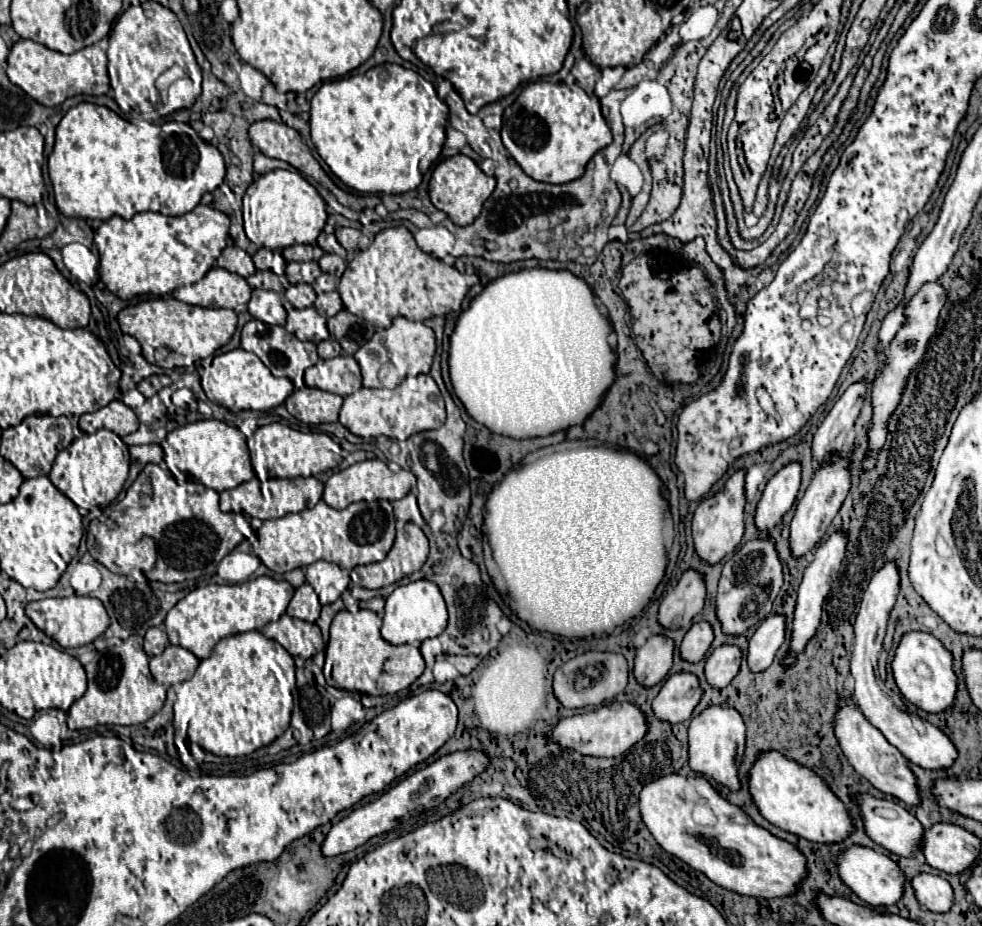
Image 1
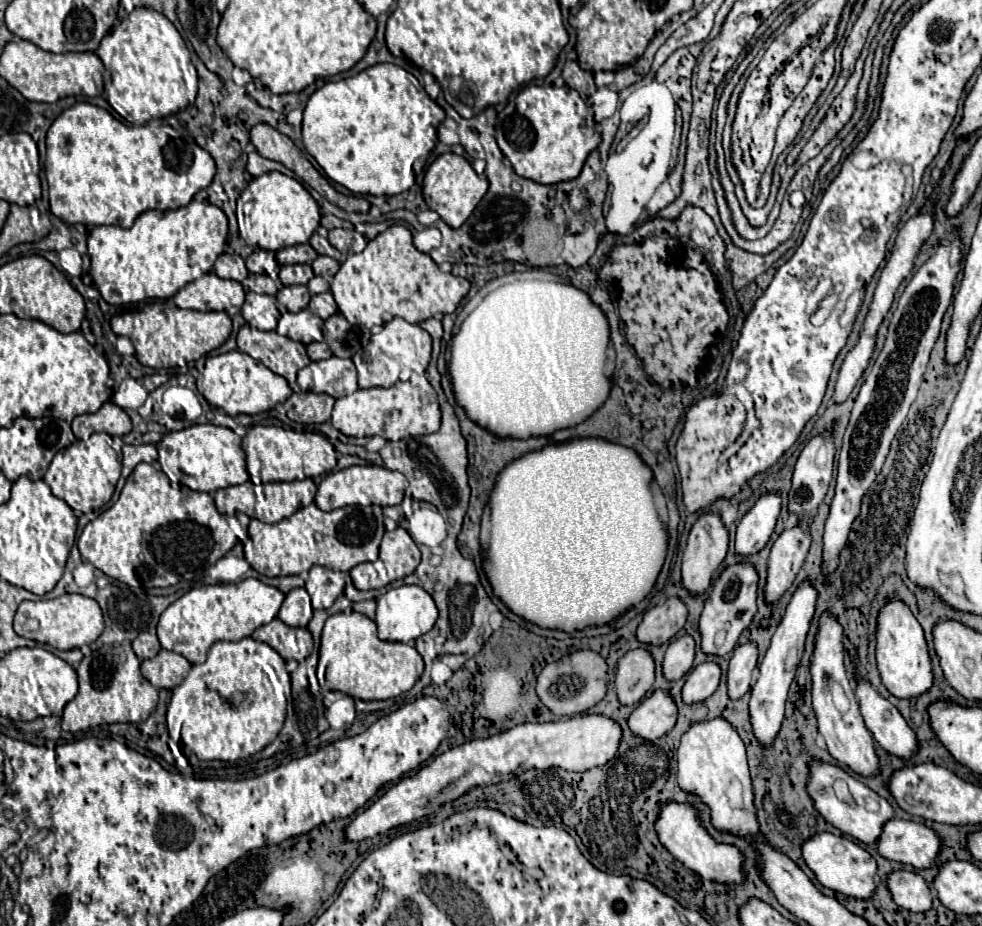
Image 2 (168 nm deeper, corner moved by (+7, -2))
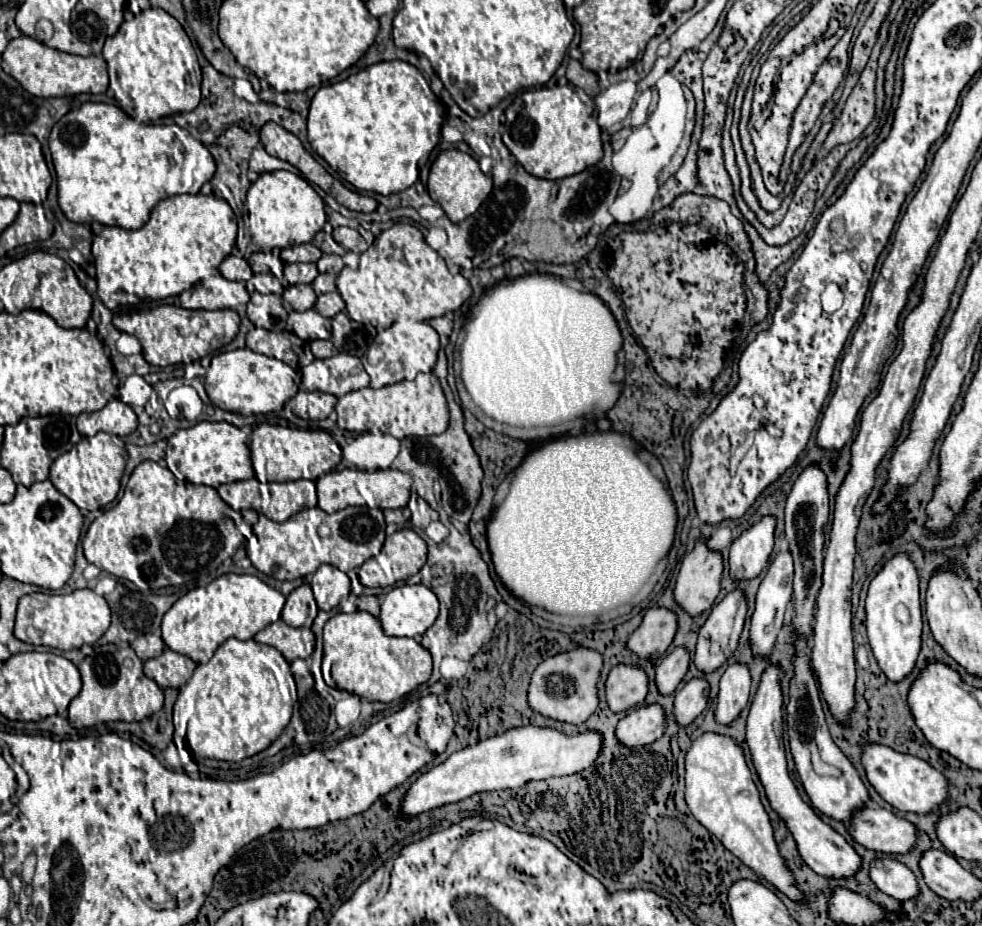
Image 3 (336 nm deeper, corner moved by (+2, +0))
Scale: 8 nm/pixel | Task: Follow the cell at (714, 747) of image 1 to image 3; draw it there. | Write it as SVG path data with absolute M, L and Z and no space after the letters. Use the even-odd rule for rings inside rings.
M703 733L689 747L685 769L685 801L695 819L707 827L725 849L737 855L741 863L753 869L777 891L787 895L791 901L805 901L805 893L795 885L795 875L777 849L769 815L761 805L759 789L753 783L741 745L721 733Z

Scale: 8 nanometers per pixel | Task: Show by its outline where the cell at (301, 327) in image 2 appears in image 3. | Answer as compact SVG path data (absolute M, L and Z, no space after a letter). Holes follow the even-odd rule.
M309 309L303 313L291 311L285 329L295 333L303 341L315 341L315 339L329 339L331 337L329 327L327 327L327 319L323 315L319 315L315 309Z

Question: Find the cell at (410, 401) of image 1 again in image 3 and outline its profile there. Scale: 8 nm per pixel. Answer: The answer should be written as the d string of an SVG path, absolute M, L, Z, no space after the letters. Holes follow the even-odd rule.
M419 373L413 381L401 381L395 385L387 385L381 389L365 387L353 393L339 397L337 401L337 425L347 431L363 433L379 429L381 433L389 433L397 439L403 437L427 437L439 435L449 425L449 409L443 389L433 373Z

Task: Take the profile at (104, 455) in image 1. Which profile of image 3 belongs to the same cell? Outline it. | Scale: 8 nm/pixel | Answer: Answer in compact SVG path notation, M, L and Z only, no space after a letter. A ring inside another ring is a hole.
M101 431L93 437L83 437L71 451L57 457L51 465L49 479L79 509L97 511L99 507L109 505L119 493L126 466L125 454L125 442L121 437Z

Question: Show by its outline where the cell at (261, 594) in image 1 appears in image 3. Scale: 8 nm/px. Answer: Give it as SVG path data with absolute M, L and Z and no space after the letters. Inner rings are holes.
M227 573L205 587L191 589L173 603L161 623L163 641L169 649L191 657L195 663L207 663L213 657L215 649L229 637L247 641L257 631L261 631L261 627L277 621L281 617L283 605L285 595L269 587L255 575Z

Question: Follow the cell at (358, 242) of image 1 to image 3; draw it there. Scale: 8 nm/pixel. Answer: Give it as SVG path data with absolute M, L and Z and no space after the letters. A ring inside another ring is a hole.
M338 227L333 231L333 238L337 243L341 243L345 249L357 254L365 252L369 245L355 229L349 227Z

